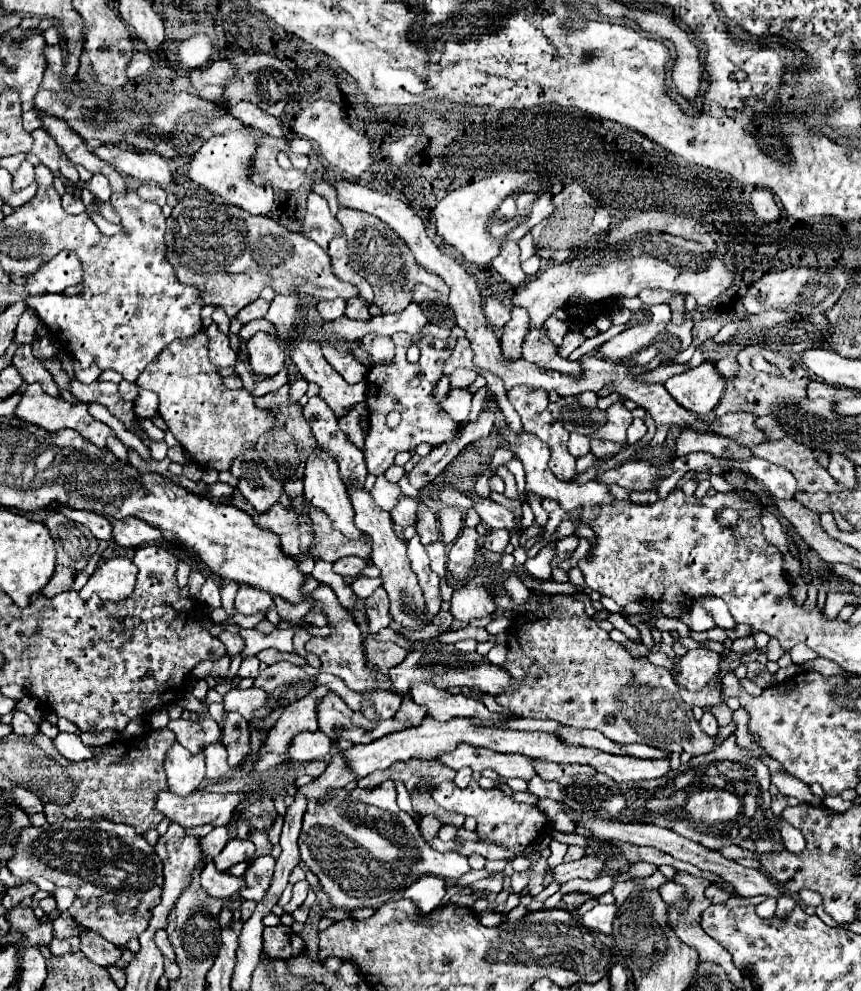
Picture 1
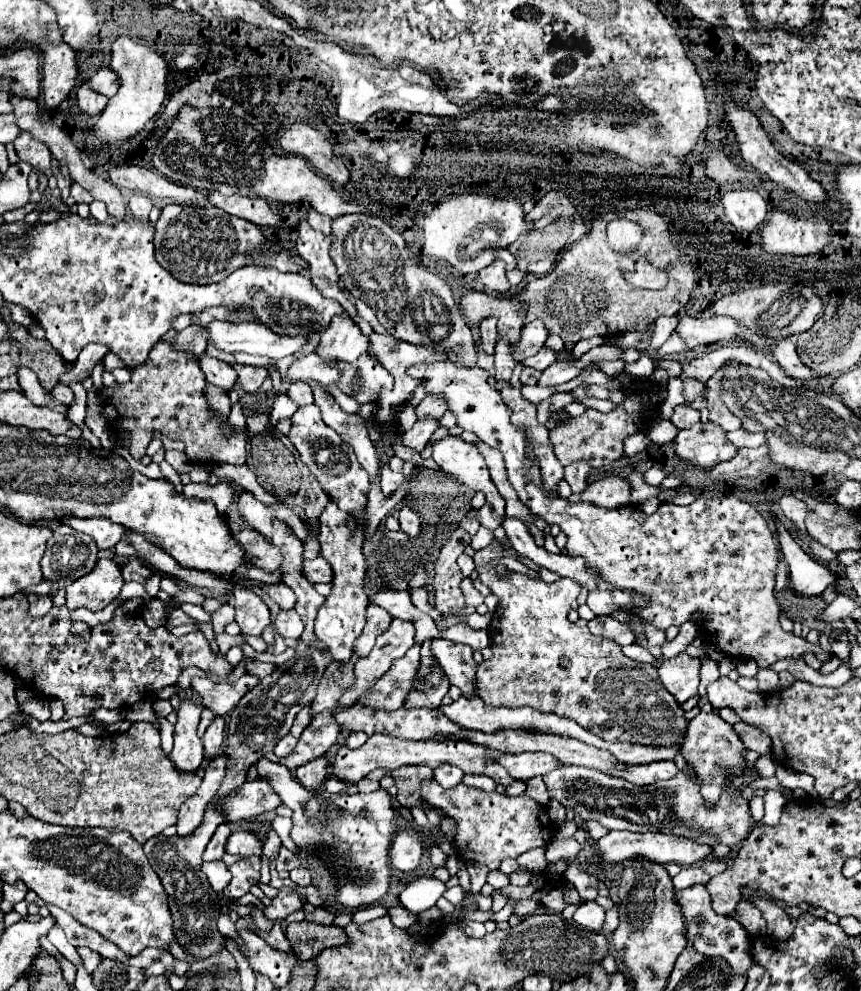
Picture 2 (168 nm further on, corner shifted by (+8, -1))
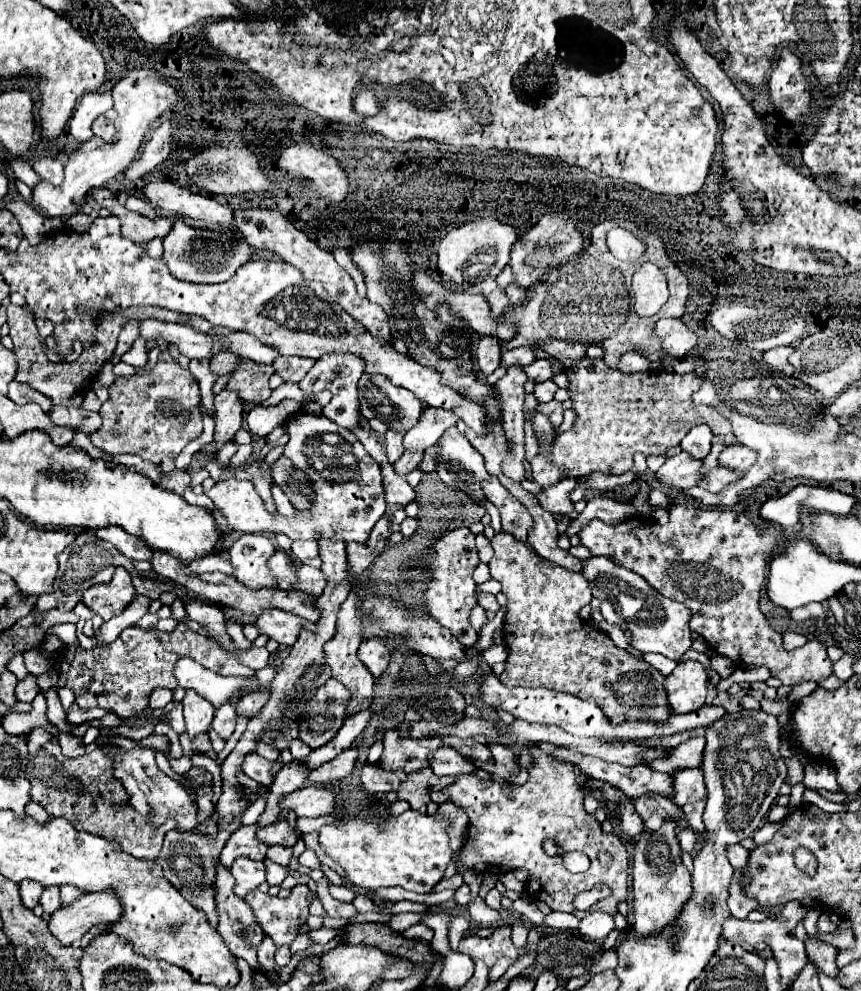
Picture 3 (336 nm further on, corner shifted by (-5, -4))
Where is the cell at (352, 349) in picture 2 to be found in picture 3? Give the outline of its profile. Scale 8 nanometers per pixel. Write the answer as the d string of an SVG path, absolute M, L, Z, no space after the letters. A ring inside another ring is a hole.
M325 354L323 358L319 358L315 362L315 366L307 372L307 376L299 382L299 388L303 390L303 402L307 404L317 392L321 390L329 390L333 394L331 402L323 408L323 414L327 418L331 418L337 426L341 428L355 428L361 422L361 414L359 414L359 394L357 394L357 382L363 374L365 362L361 358L357 358L355 354Z

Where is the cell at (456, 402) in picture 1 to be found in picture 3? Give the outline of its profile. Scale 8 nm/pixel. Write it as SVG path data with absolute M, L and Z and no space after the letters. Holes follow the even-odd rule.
M405 452L405 454L393 464L393 468L395 468L395 472L397 472L399 476L407 476L411 470L417 468L417 464L421 462L421 458L423 458L423 454L417 454L417 452Z

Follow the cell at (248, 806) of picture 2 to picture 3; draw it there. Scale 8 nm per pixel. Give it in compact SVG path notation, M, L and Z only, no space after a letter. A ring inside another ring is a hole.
M319 784L299 788L281 800L281 808L285 812L293 810L297 816L305 818L331 814L335 810L335 804L337 804L337 790Z

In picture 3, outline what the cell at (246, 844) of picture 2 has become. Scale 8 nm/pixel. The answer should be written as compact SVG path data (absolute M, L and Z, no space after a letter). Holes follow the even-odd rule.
M279 820L271 826L265 826L265 828L259 828L257 832L259 840L263 840L267 846L273 846L273 844L281 844L281 846L295 846L297 840L301 838L301 832L297 828L291 828L287 820Z

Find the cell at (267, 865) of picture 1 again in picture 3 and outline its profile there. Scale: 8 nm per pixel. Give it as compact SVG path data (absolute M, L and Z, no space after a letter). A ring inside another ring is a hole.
M239 856L231 866L231 874L235 878L235 894L243 898L247 892L255 890L265 880L265 864Z

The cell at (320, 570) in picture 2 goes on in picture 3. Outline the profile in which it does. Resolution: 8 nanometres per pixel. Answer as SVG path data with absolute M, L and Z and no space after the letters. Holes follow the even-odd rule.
M301 566L295 574L295 582L291 584L291 588L305 592L305 594L311 594L311 596L321 596L325 584L327 582L325 582L321 570L311 568L311 566Z

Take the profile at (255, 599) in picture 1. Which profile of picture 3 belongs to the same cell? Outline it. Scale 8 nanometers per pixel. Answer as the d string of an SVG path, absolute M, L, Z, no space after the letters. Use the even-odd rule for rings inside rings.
M267 610L257 618L257 628L261 630L261 634L271 636L273 640L277 640L279 644L285 646L293 646L295 640L299 638L301 630L315 630L315 626L311 626L307 620L283 612L283 610Z

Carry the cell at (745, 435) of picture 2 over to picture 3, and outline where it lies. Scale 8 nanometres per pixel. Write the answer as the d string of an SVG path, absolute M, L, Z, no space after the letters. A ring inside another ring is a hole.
M733 444L733 446L727 446L719 454L719 466L745 472L755 462L755 458L757 458L757 454L753 454L749 448L739 446L739 444Z

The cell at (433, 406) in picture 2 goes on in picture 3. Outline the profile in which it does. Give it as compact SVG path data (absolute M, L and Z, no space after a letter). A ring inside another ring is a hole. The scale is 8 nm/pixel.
M427 408L419 420L419 424L409 430L403 438L403 446L405 450L419 450L425 452L425 448L433 446L441 434L449 428L457 424L457 416L447 412L447 410L435 410L435 408Z

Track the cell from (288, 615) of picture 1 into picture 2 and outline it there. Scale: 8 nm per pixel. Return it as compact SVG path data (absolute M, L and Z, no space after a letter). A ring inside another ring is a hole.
M276 583L276 585L268 585L264 587L264 591L280 605L280 609L288 611L288 609L294 609L294 603L296 603L296 595L290 587L286 587L284 583Z

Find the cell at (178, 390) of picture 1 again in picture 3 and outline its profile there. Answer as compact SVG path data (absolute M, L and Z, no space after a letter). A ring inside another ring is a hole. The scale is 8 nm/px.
M163 350L155 368L149 374L117 378L111 384L109 400L102 404L99 411L102 419L101 430L91 436L91 442L103 452L137 454L153 464L159 464L165 456L173 460L203 430L199 402L201 394L197 380L191 376L189 370L183 370L169 356L167 350ZM153 418L161 420L155 430L151 422Z

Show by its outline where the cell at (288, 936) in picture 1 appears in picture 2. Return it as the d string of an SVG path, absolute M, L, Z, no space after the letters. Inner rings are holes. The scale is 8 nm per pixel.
M306 921L290 923L284 935L290 941L294 955L298 955L300 961L310 961L318 957L324 949L346 943L346 933L342 927L316 925L316 923L306 923Z

